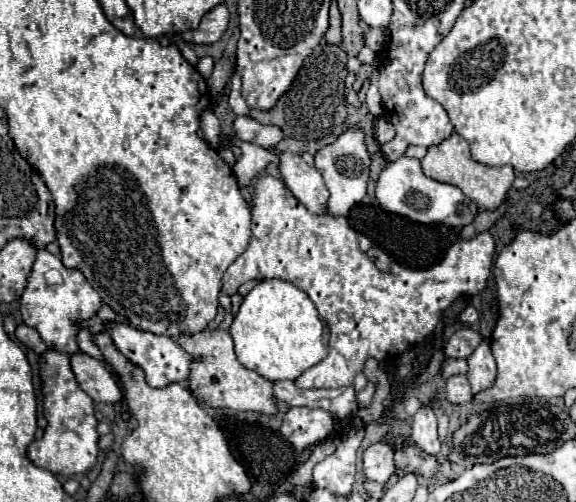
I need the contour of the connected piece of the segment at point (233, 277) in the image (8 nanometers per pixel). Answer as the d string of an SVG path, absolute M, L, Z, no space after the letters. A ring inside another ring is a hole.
M262 176L252 192L252 238L248 248L230 264L222 278L222 292L232 296L248 280L272 280L280 278L292 282L304 290L314 302L320 318L330 330L328 356L296 378L300 388L340 388L354 382L354 376L364 368L368 356L376 360L388 358L388 354L400 354L420 342L424 342L436 328L442 312L458 296L476 296L484 292L494 258L494 240L488 232L474 236L472 240L460 240L452 244L444 258L424 270L412 270L400 264L392 264L388 272L380 272L374 262L358 250L358 234L350 228L346 218L332 218L328 214L312 214L302 202L298 202L280 178Z

